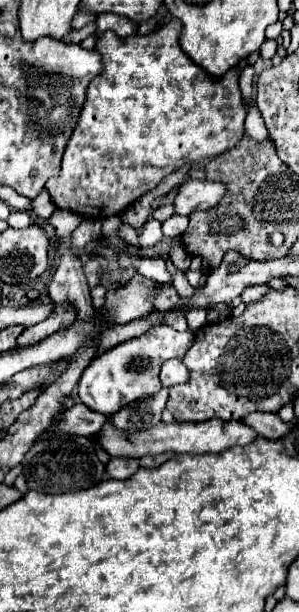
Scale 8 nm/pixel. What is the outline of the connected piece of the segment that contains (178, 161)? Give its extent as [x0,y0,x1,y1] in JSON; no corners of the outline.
[45,18,247,220]

